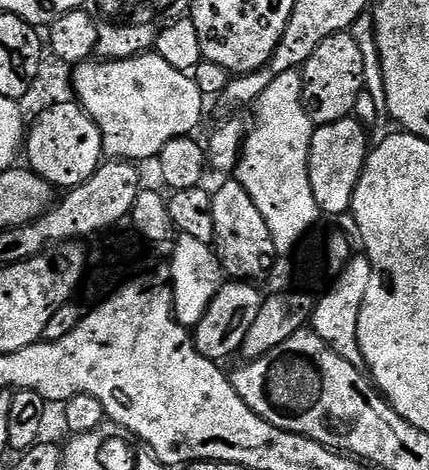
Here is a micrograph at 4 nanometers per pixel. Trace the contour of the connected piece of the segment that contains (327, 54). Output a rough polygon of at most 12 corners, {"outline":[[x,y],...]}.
{"outline":[[352,32],[327,36],[300,67],[314,127],[354,113],[365,90]]}

